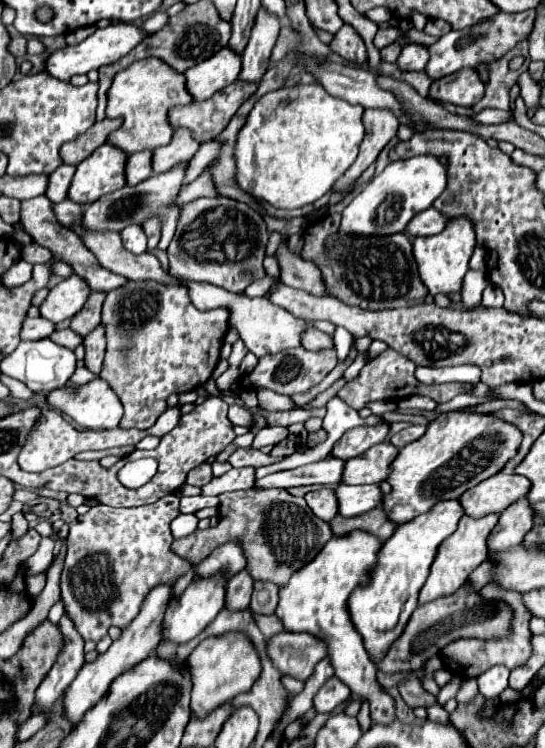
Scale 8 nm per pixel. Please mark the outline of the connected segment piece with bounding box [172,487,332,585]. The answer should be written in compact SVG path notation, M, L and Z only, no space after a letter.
M248 489L220 495L220 521L216 527L196 531L184 539L172 543L174 553L188 559L190 563L202 563L216 547L238 541L244 549L246 569L254 579L272 581L276 585L288 583L288 577L304 563L312 561L316 553L332 537L328 523L320 521L306 505L302 497L292 497L286 489Z

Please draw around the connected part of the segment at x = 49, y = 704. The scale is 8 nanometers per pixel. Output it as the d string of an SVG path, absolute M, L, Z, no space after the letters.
M68 615L60 619L60 631L64 633L64 637L68 637L68 641L64 643L64 653L60 653L60 661L56 661L56 665L50 669L50 673L42 679L42 683L36 689L36 705L42 713L48 713L54 707L54 703L62 699L64 691L76 679L76 673L84 665L84 641L76 633Z

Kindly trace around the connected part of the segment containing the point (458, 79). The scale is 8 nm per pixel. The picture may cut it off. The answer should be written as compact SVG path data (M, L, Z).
M462 69L460 73L432 81L428 97L440 103L470 107L484 97L484 83L476 69Z

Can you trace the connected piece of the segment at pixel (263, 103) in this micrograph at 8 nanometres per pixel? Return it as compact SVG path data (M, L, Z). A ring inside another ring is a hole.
M318 83L266 93L254 105L244 129L238 133L234 155L240 189L280 209L314 203L356 161L360 141L364 139L362 113L362 105L336 99Z

